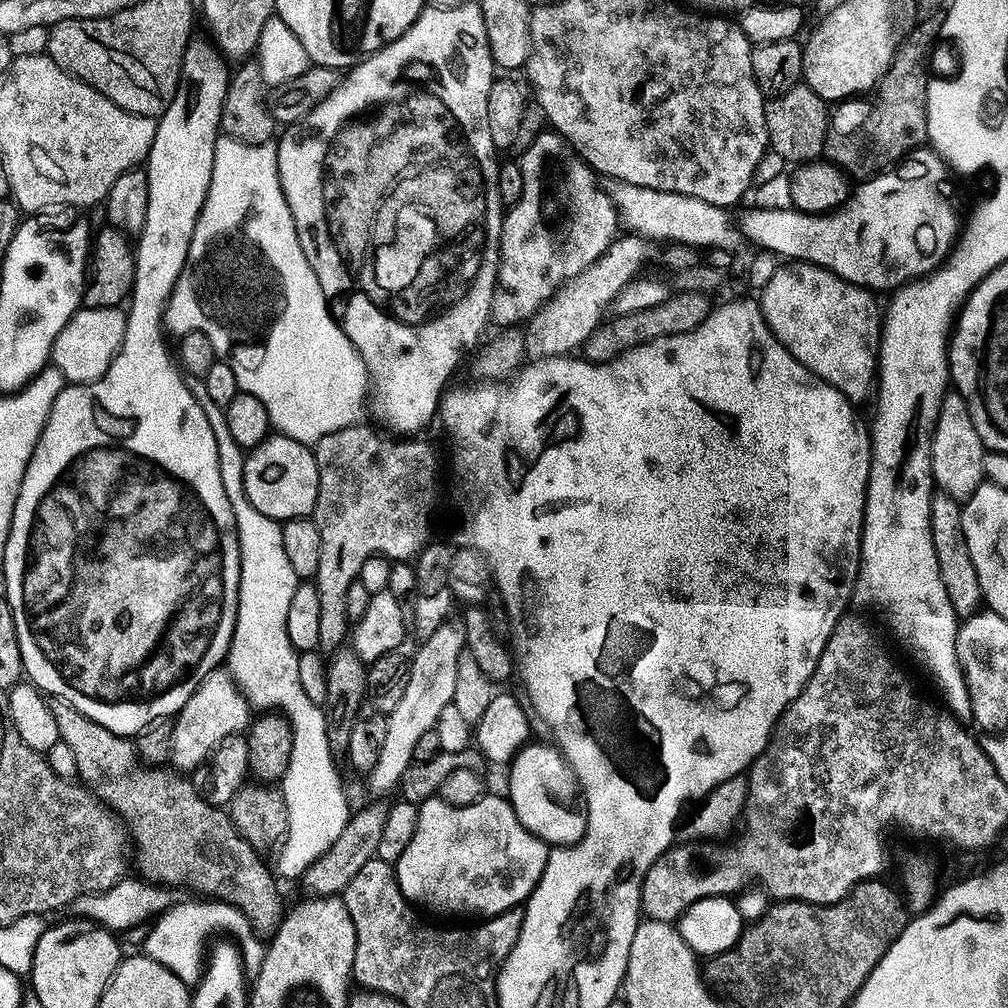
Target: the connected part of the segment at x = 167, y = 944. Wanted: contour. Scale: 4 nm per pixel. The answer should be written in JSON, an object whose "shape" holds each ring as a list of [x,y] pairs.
{"shape":[[[208,898],[205,904],[179,904],[173,903],[167,910],[155,917],[154,923],[149,927],[148,937],[142,945],[143,951],[162,966],[166,966],[184,984],[192,986],[201,979],[202,961],[206,956],[204,939],[211,932],[229,932],[238,941],[240,957],[244,960],[244,967],[249,973],[259,972],[266,944],[257,933],[253,932],[250,922],[232,904],[225,904],[216,898]]]}

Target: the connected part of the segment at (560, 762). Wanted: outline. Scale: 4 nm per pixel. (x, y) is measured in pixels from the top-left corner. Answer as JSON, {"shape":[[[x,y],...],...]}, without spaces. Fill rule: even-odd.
{"shape":[[[529,742],[516,753],[507,769],[506,796],[522,826],[526,826],[526,830],[533,832],[538,839],[552,846],[577,844],[588,829],[588,817],[582,807],[582,793],[572,767],[564,759],[559,747],[549,744]]]}

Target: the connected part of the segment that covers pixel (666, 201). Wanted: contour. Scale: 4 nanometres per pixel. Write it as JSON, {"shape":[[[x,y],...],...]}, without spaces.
{"shape":[[[613,181],[610,184],[611,203],[616,207],[623,227],[633,235],[655,242],[683,243],[697,248],[710,246],[722,250],[734,250],[742,244],[742,234],[730,220],[731,213],[690,195],[670,191],[650,190],[632,183]]]}

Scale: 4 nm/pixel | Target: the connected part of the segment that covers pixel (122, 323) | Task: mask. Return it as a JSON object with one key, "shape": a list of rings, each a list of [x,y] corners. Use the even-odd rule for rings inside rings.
{"shape":[[[81,307],[62,326],[58,338],[52,347],[51,363],[61,374],[65,381],[73,384],[89,384],[106,374],[106,370],[111,366],[112,359],[120,350],[120,343],[124,340],[124,331],[126,330],[126,316],[120,308],[86,308]]]}

